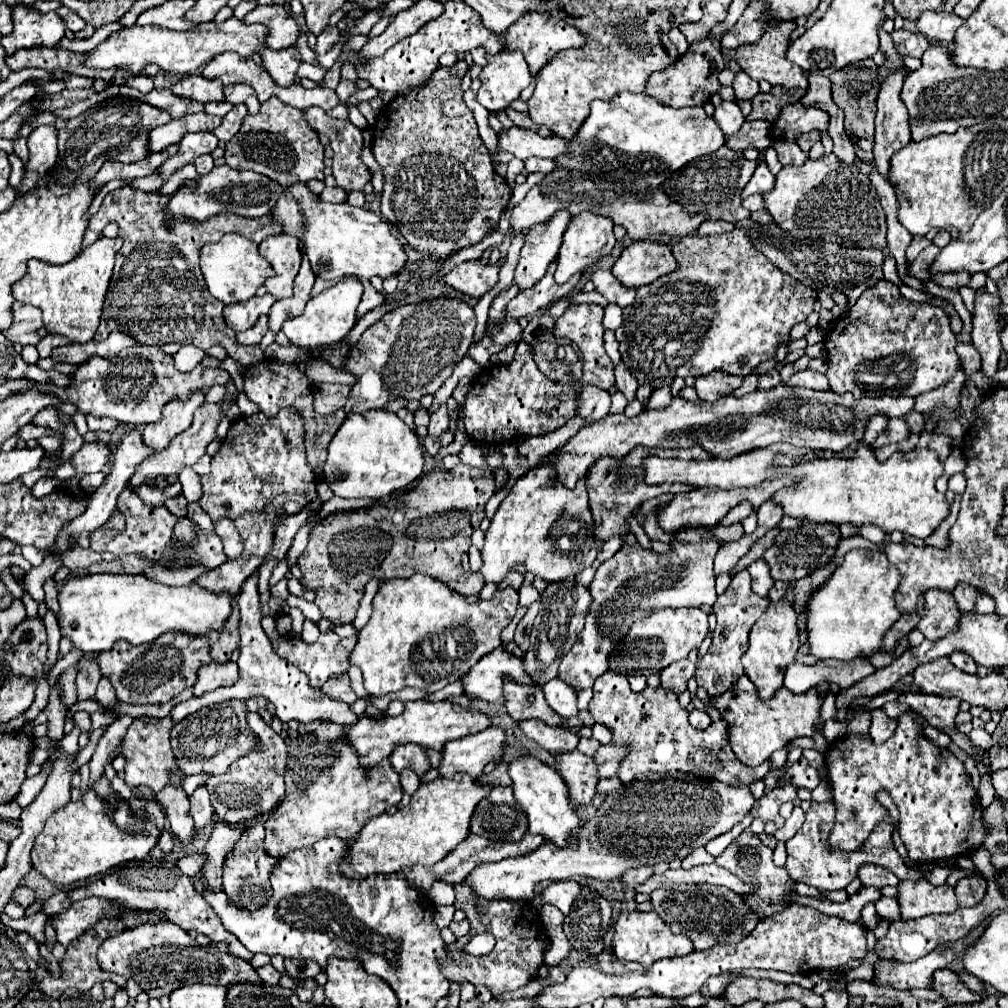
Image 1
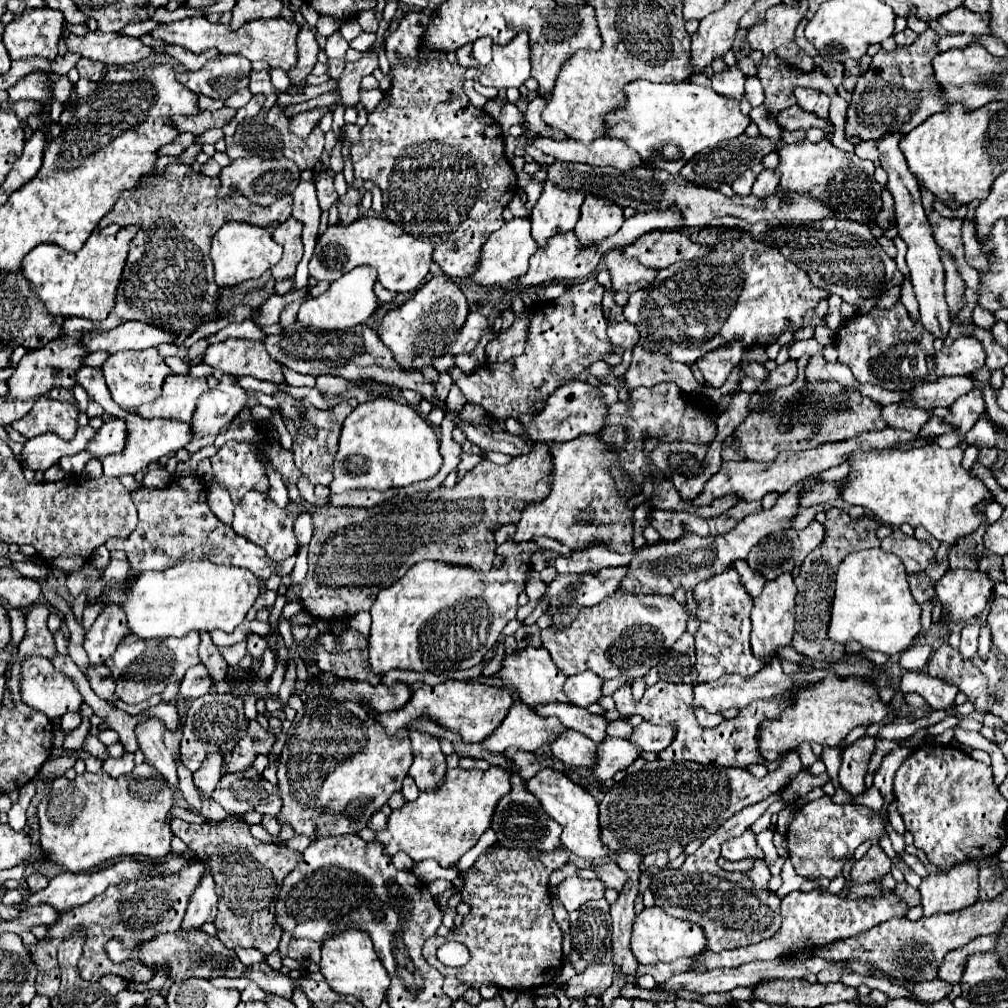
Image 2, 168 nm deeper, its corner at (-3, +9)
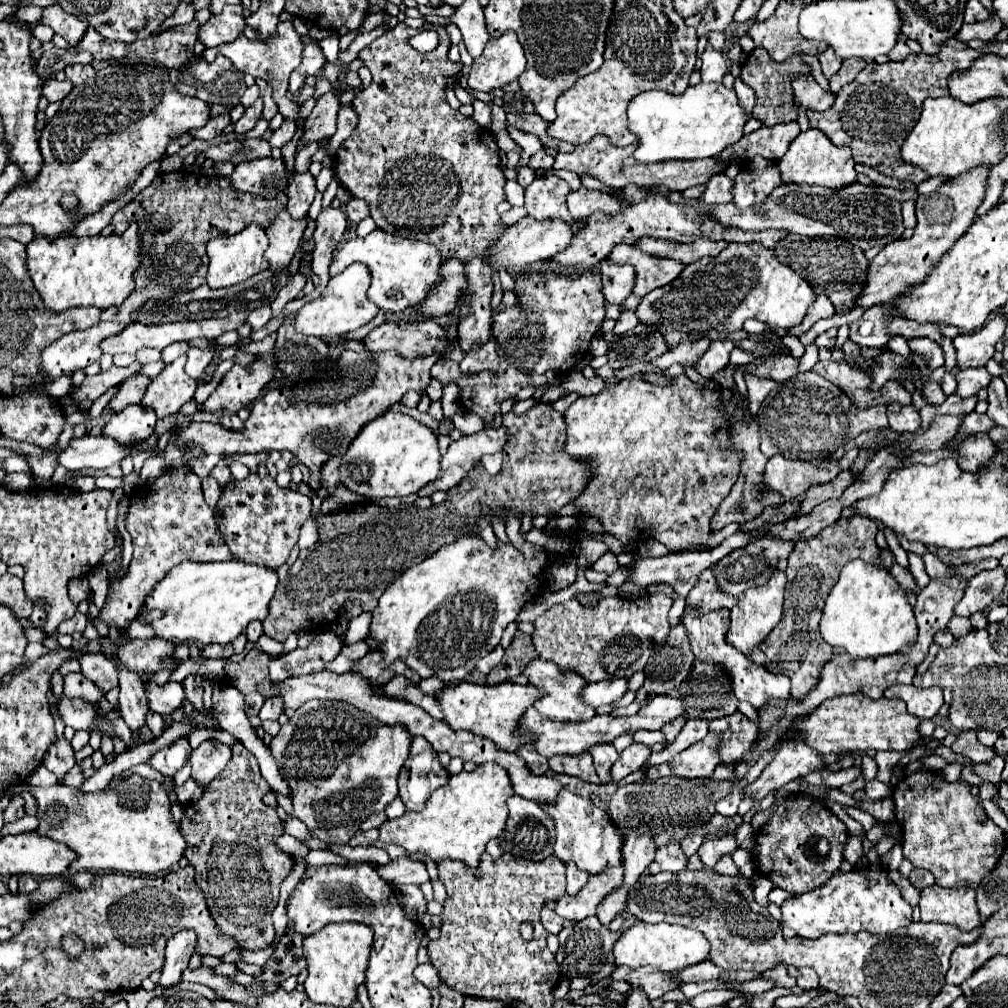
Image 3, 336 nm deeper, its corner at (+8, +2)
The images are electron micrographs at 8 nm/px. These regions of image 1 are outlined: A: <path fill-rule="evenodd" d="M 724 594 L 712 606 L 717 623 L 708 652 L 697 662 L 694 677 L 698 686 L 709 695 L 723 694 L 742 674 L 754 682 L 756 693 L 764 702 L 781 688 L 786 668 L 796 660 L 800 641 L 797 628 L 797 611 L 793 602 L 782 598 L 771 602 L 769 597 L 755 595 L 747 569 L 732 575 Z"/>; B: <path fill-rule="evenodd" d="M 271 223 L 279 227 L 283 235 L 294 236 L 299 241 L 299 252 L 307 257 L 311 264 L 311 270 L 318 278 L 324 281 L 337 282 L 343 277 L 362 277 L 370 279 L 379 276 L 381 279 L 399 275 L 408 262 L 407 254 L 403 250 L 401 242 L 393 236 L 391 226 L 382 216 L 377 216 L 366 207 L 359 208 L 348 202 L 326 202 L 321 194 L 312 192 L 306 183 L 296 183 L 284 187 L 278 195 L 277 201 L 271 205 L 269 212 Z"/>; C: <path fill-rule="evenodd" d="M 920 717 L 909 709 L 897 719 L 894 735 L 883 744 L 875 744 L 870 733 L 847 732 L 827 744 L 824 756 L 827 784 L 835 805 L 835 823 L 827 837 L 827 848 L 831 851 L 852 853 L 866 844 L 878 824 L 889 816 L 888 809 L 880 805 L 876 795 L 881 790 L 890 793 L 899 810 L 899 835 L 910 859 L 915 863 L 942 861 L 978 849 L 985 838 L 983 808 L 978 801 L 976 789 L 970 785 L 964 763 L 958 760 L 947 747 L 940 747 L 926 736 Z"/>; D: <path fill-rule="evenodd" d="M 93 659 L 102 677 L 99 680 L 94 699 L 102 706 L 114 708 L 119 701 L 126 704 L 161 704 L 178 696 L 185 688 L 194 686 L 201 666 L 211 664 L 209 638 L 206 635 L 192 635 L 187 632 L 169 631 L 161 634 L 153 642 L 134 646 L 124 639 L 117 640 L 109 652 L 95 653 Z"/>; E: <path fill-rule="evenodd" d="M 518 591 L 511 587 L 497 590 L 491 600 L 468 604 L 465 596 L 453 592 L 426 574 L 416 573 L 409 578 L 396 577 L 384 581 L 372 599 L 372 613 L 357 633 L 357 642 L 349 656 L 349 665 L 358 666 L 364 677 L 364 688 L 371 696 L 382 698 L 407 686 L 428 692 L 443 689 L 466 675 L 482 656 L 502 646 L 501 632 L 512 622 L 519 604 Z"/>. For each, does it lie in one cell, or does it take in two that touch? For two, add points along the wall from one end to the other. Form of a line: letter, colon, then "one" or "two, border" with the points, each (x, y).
A: two, border (771, 602), (749, 630), (748, 645), (740, 657), (741, 666), (745, 673)
B: one
C: one
D: two, border (102, 677), (104, 676), (111, 683), (118, 701)
E: one

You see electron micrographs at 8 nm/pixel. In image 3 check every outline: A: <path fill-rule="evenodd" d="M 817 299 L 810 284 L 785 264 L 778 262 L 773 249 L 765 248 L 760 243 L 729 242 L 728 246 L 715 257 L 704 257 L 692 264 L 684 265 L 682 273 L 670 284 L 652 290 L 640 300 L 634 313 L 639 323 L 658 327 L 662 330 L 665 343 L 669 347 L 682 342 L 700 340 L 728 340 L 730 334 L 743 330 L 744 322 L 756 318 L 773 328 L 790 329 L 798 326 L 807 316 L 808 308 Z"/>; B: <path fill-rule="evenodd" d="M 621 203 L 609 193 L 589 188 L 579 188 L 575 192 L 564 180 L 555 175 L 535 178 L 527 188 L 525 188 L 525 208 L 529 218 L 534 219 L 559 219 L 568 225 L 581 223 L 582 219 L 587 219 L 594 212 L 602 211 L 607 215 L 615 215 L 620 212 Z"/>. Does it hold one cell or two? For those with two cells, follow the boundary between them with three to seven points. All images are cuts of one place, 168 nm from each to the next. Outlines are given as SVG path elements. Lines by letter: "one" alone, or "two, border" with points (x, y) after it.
A: one
B: two, border (571, 191), (566, 196), (566, 206), (573, 222)

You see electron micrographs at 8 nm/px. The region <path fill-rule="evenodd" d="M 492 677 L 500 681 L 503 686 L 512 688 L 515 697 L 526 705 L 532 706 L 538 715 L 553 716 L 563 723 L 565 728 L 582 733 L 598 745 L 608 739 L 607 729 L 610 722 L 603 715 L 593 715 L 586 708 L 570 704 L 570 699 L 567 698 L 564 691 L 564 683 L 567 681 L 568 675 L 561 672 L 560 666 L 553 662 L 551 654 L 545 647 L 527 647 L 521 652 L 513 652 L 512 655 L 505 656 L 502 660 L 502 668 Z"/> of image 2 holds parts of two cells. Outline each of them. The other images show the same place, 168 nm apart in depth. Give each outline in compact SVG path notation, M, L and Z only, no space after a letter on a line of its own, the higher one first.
M527 647L521 652L513 652L502 660L502 668L492 675L503 686L512 688L515 697L526 705L537 706L554 702L570 704L570 699L564 691L564 683L568 675L561 672L560 666L553 662L553 658L545 647Z
M554 702L532 706L532 709L542 717L555 717L560 723L563 723L565 728L582 733L586 738L598 743L598 745L608 739L607 729L610 722L603 715L593 715L586 708Z

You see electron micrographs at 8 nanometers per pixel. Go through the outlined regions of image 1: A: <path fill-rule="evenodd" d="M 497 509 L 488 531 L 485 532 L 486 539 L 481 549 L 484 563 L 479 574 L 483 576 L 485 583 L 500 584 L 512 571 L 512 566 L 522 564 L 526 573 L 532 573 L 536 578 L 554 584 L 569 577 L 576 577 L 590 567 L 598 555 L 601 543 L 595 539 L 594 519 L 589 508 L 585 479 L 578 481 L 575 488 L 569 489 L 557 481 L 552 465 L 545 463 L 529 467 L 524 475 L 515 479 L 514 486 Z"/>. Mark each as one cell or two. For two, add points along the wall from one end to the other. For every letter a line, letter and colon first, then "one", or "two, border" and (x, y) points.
A: one

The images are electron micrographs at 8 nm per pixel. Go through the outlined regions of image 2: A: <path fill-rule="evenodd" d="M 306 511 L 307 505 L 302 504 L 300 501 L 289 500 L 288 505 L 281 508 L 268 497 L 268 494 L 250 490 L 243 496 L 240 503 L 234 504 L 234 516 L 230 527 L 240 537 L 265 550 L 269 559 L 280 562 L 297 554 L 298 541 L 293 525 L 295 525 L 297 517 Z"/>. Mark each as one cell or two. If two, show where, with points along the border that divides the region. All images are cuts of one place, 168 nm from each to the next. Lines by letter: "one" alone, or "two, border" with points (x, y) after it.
A: one

